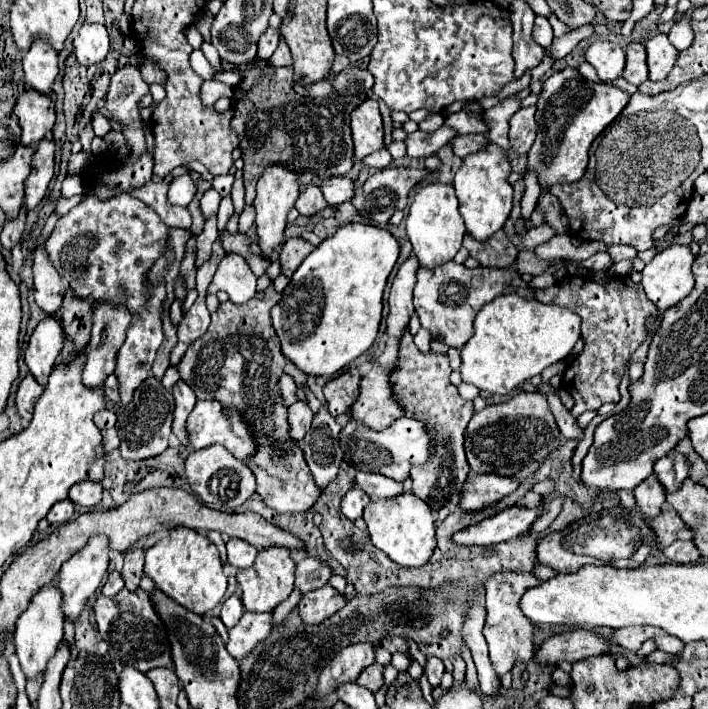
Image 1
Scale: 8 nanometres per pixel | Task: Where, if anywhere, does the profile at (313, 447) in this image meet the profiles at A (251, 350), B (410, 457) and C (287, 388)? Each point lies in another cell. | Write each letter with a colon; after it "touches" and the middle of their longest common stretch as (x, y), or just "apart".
A: touches (308, 467)
B: touches (340, 445)
C: apart

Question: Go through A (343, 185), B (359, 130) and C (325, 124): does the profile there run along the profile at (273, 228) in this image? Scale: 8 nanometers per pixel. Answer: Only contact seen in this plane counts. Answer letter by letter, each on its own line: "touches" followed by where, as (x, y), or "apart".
A: apart
B: apart
C: touches (264, 170)

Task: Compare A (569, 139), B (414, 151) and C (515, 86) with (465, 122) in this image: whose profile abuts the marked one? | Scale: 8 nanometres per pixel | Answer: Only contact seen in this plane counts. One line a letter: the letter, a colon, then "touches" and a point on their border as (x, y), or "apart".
A: apart
B: touches (451, 128)
C: apart

